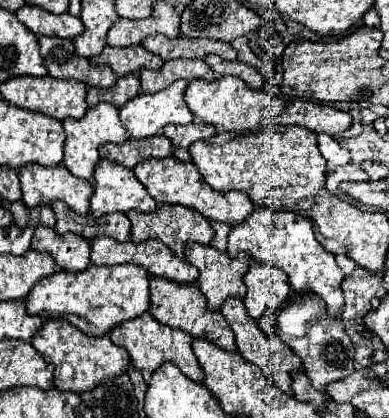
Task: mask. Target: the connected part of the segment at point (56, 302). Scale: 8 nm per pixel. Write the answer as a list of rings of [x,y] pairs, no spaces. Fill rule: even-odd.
[[[137,264],[89,266],[83,272],[55,272],[41,278],[25,300],[27,312],[43,318],[65,318],[91,336],[103,336],[113,326],[149,310],[149,272]]]

